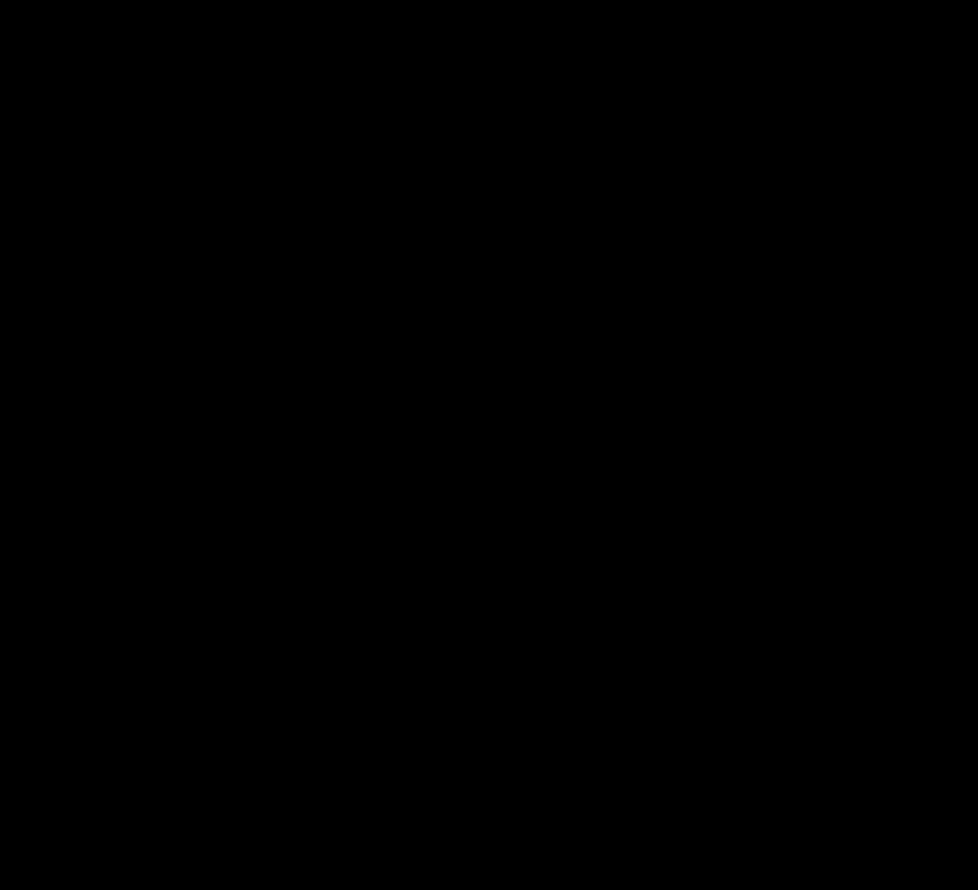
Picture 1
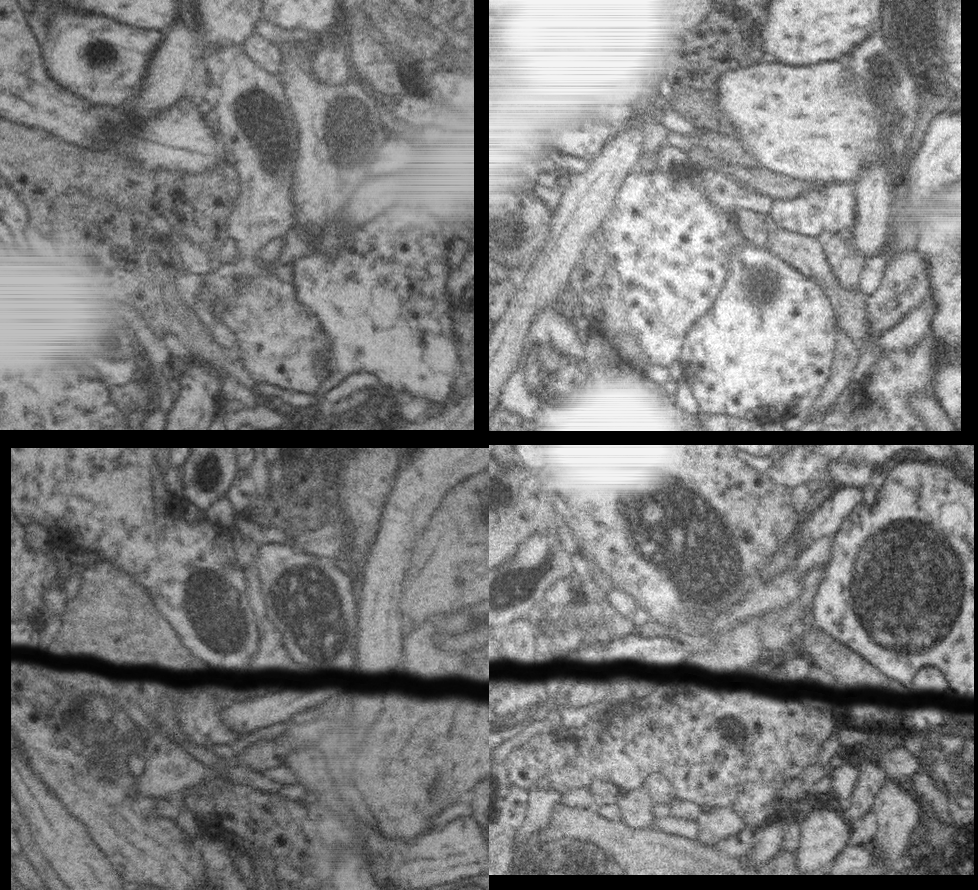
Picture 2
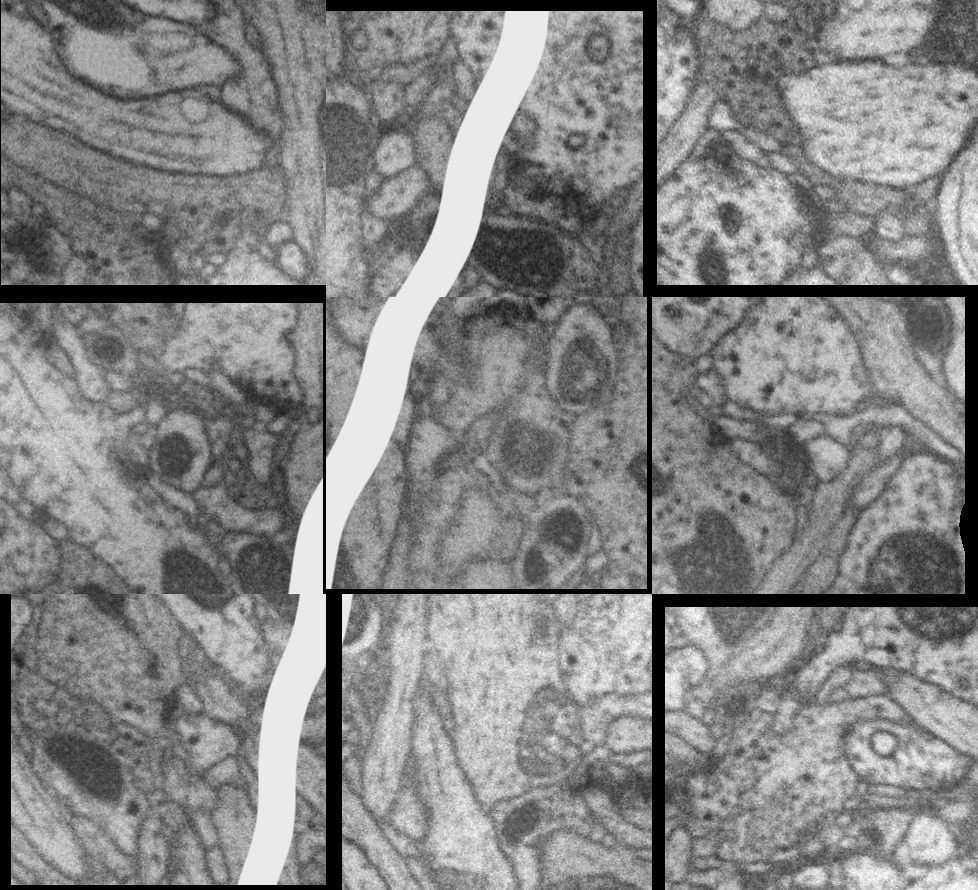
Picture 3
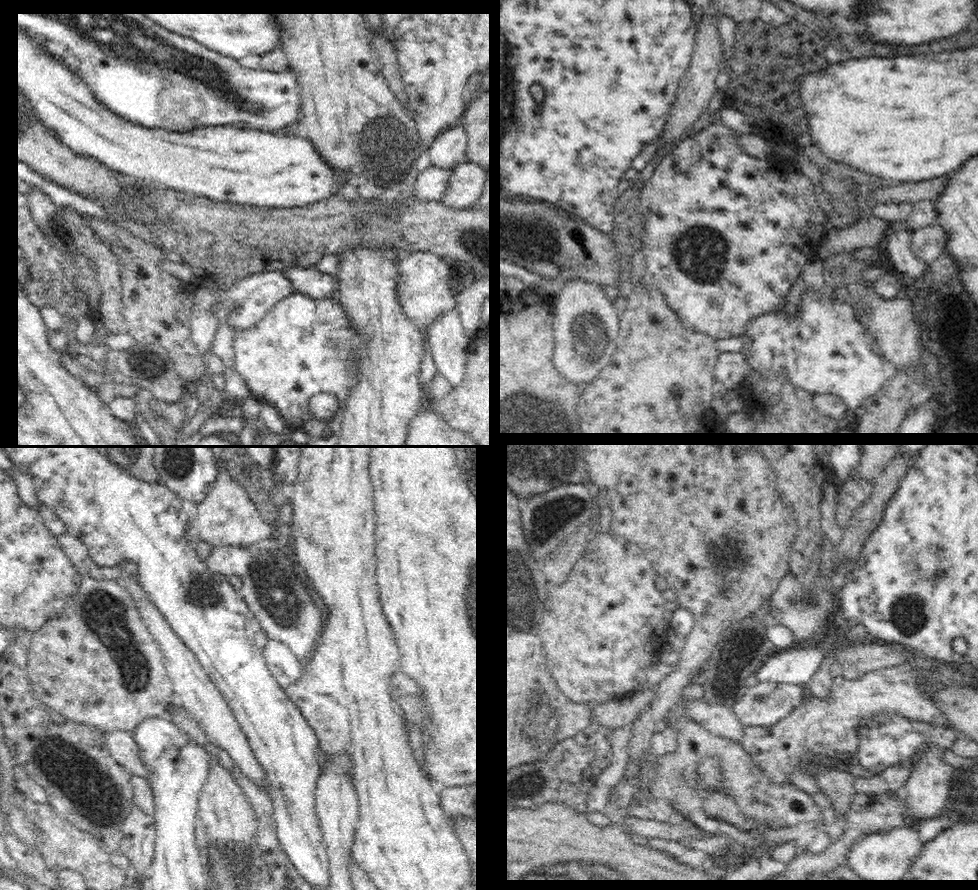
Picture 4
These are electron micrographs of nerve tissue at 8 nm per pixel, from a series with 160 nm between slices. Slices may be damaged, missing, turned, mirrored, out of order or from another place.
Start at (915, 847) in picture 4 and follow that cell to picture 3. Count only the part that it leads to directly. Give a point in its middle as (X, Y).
(871, 882)

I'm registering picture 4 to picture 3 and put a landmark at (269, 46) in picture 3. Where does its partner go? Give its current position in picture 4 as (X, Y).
(300, 76)

